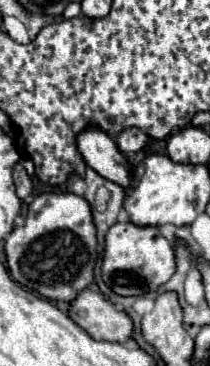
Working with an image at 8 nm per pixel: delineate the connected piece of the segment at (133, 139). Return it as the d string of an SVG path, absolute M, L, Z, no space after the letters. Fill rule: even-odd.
M130 127L122 133L118 133L118 137L116 137L120 151L140 151L146 145L146 141L148 141L148 135L136 127Z

